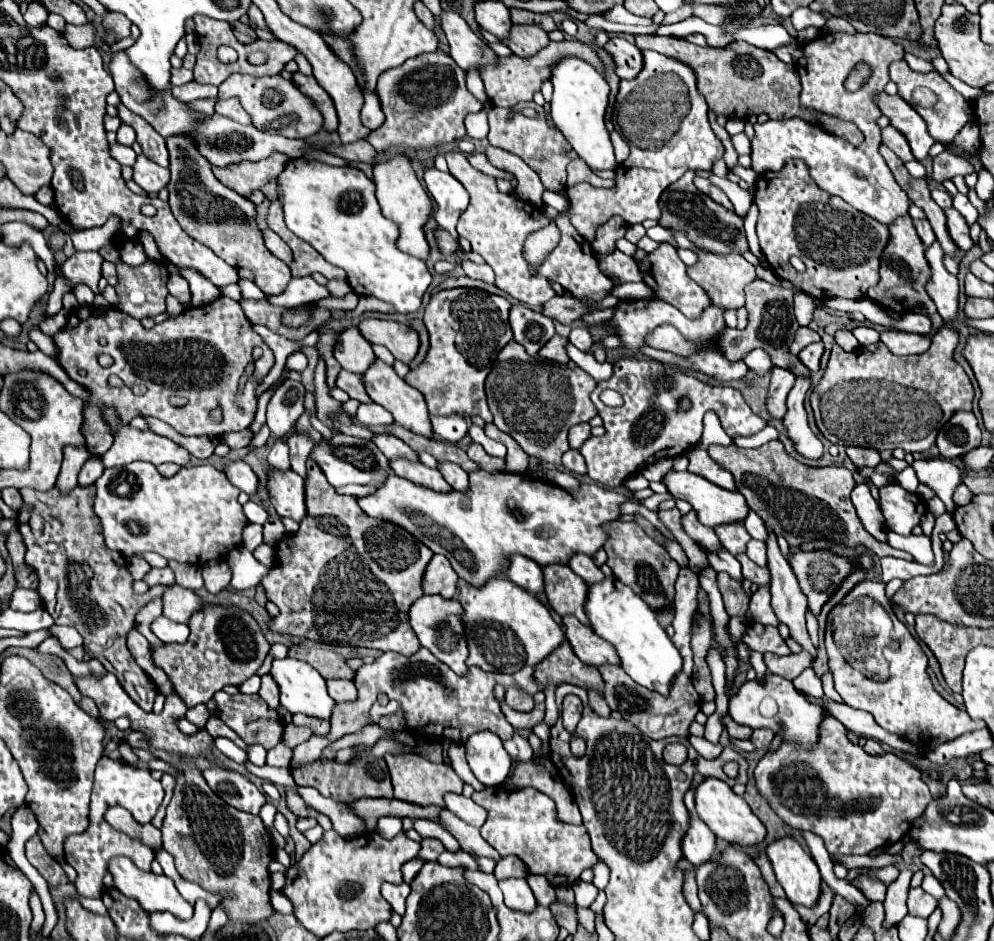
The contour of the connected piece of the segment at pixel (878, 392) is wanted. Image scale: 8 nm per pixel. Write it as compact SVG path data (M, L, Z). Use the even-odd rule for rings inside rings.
M942 327L934 339L930 349L924 355L910 355L910 357L896 357L884 347L884 343L856 347L856 351L846 353L842 347L834 345L830 353L828 367L824 377L814 387L820 395L820 433L836 445L856 445L856 447L870 447L870 449L898 449L902 447L906 453L922 453L926 451L940 431L940 427L954 415L954 411L970 411L974 389L964 373L964 369L952 359L952 353L958 345L958 333L954 329Z

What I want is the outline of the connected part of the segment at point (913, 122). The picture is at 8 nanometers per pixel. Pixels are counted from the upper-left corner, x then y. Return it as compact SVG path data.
M884 91L874 95L874 103L882 111L882 115L890 119L890 125L906 137L914 157L918 161L924 161L936 141L930 137L924 119L912 109L912 105L906 103L900 95L888 95Z

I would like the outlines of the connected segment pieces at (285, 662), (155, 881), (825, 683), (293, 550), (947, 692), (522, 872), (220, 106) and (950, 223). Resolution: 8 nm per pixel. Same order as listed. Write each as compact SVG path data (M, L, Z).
M292 657L274 659L270 675L280 687L280 703L290 713L330 719L334 699L326 691L324 677L312 665Z
M114 857L114 859L110 859L108 871L110 871L112 877L114 877L114 887L116 887L122 895L126 895L126 897L130 897L130 899L136 899L136 901L140 903L140 907L144 907L144 911L148 911L148 913L154 913L154 911L168 911L168 913L176 915L178 919L190 919L190 917L192 917L192 905L182 899L182 895L178 893L174 881L172 881L170 877L140 871L128 857Z
M830 672L824 674L821 681L825 696L828 699L833 700L834 702L843 703L842 698L834 689L834 681L832 674Z
M312 457L308 459L306 467L304 523L300 523L298 533L286 533L278 545L274 545L274 567L262 579L268 599L280 609L280 615L270 621L270 629L282 635L306 637L328 645L370 647L380 651L396 651L406 657L414 655L420 649L420 641L408 623L408 611L412 603L422 597L420 575L434 553L428 551L428 547L424 547L416 537L400 531L400 527L392 527L392 523L380 523L364 515L356 503L356 497L338 495L324 479L320 467L312 463Z
M913 626L909 627L909 631L914 636L918 642L920 643L924 653L926 654L928 658L928 674L932 680L933 686L938 691L938 693L944 697L947 701L954 704L956 707L958 707L960 710L965 711L965 705L961 694L953 694L953 692L948 688L944 677L941 673L939 663L937 659L934 657L932 651L928 648L924 642L922 642L915 631L915 628Z
M508 855L508 857L502 857L496 863L494 875L496 875L498 881L500 879L508 879L508 877L526 877L528 869L524 867L524 863L520 863L520 859L516 859L514 855Z
M226 99L226 101L216 101L216 113L232 119L232 121L238 121L238 123L250 123L248 119L248 113L240 107L238 99Z
M946 207L944 215L946 215L948 233L950 233L952 241L956 243L956 247L962 251L968 251L972 247L972 239L970 239L970 229L968 229L966 221L962 219L962 215L952 207Z

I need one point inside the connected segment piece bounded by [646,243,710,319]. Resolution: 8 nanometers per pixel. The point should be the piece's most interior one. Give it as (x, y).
(671, 283)

